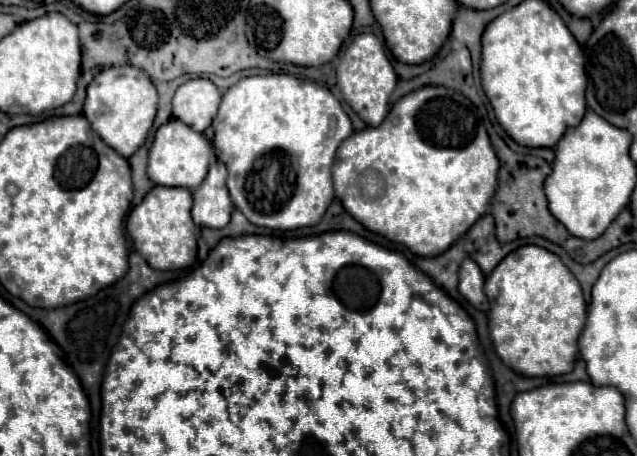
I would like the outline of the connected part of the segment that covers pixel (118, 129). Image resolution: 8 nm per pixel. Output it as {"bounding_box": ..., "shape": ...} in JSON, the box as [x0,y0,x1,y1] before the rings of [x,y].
{"bounding_box":[84,65,158,157],"shape":[[[124,65],[124,67],[110,67],[104,69],[90,85],[84,103],[84,117],[90,121],[92,129],[122,157],[132,157],[146,141],[154,117],[156,117],[158,95],[152,81],[146,73],[138,67]]]}

